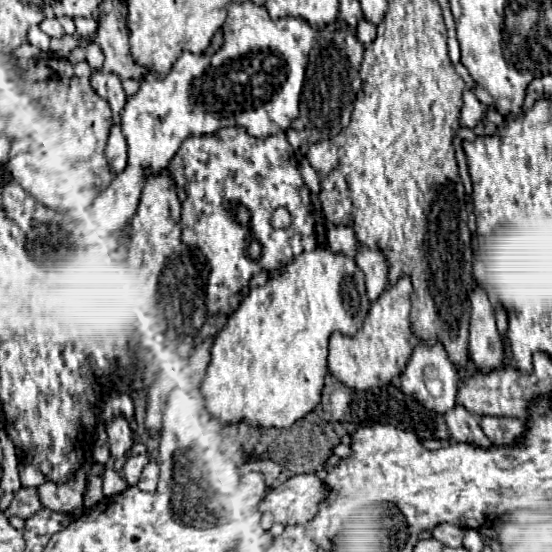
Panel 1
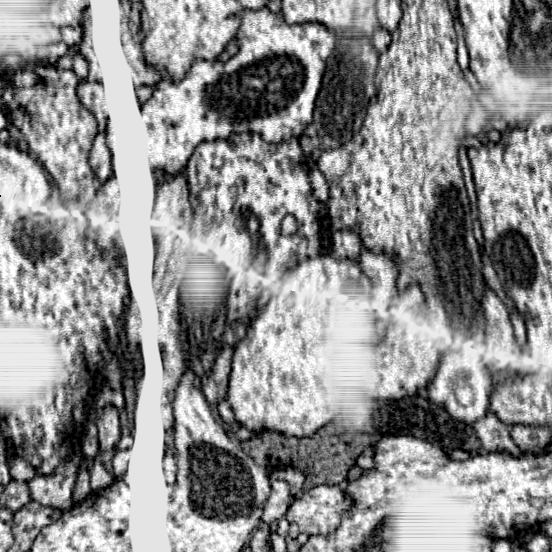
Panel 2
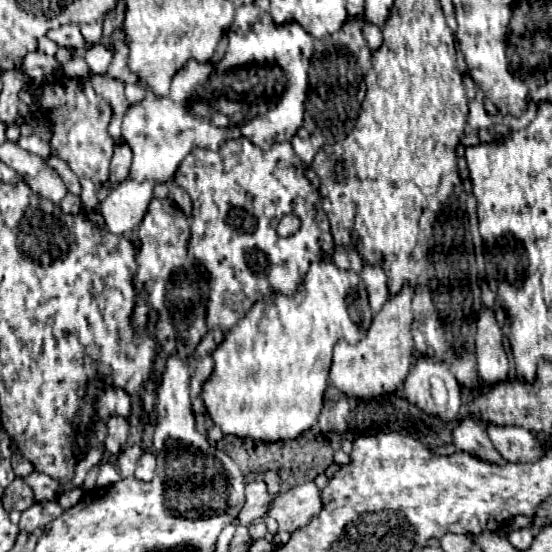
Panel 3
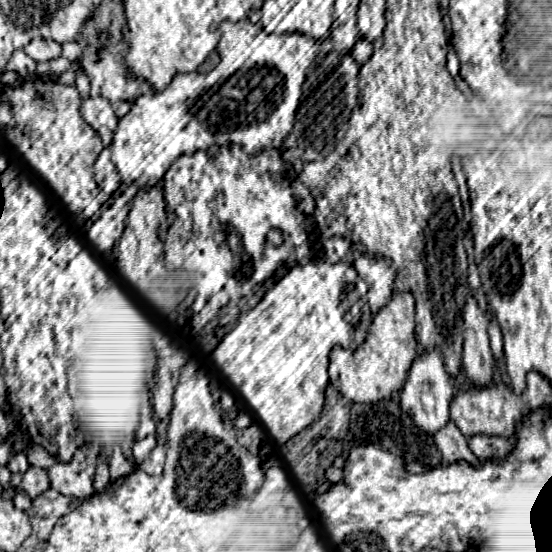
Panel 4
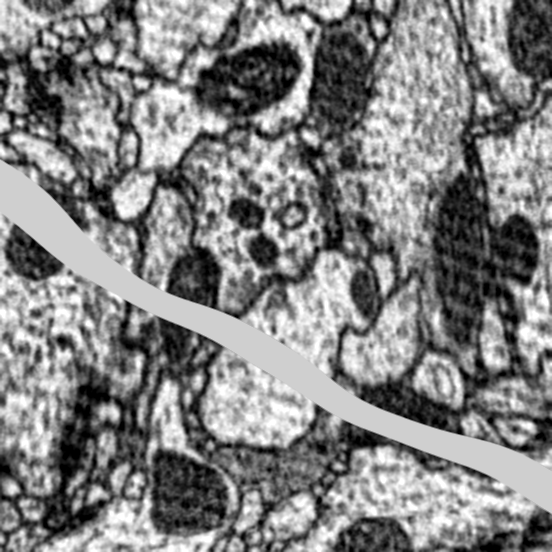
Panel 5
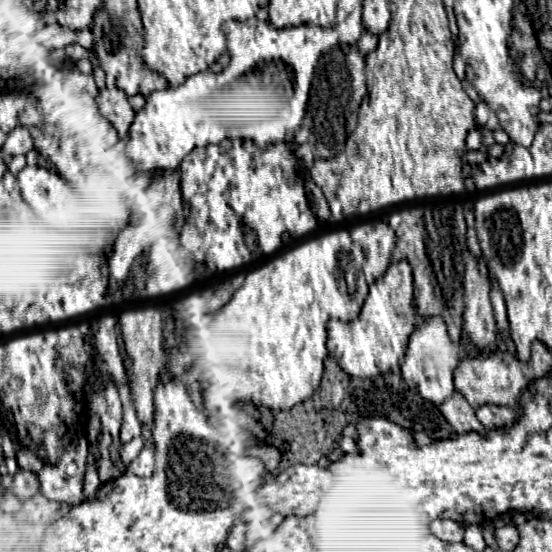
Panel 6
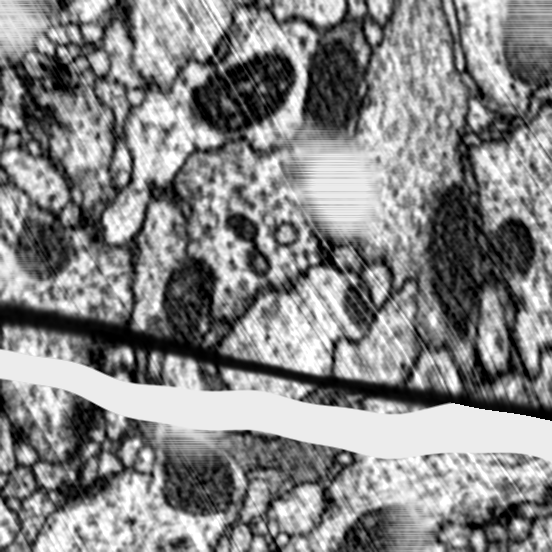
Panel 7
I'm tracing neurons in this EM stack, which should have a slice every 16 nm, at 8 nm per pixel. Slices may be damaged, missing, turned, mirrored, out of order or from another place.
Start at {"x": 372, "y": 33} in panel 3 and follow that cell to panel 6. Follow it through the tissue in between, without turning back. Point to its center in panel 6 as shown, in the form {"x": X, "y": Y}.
{"x": 367, "y": 44}

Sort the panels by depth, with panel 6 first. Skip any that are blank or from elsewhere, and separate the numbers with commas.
6, 4, 2, 1, 7, 5, 3

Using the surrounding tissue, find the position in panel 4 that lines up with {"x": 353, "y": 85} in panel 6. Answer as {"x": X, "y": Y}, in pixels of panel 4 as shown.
{"x": 346, "y": 92}

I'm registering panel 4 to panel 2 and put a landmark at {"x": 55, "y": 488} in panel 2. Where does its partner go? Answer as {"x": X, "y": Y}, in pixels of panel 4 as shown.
{"x": 73, "y": 476}

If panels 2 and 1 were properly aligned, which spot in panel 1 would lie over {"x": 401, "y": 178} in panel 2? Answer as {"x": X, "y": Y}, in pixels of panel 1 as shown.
{"x": 395, "y": 171}

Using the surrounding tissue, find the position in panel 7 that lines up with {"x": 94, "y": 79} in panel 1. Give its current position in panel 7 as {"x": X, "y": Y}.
{"x": 99, "y": 88}

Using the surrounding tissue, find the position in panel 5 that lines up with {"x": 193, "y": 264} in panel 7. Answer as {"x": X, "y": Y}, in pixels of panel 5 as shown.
{"x": 198, "y": 252}

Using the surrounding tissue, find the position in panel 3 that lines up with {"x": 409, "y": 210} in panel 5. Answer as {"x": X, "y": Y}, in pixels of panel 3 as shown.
{"x": 401, "y": 224}

